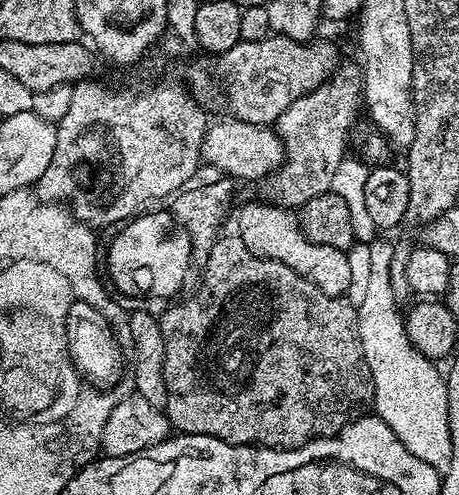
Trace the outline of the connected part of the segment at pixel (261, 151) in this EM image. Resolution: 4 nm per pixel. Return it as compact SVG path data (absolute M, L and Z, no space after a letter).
M226 117L223 123L211 122L202 142L201 162L217 167L223 176L234 181L262 178L265 180L281 167L285 158L286 149L273 126L240 121L233 117Z

